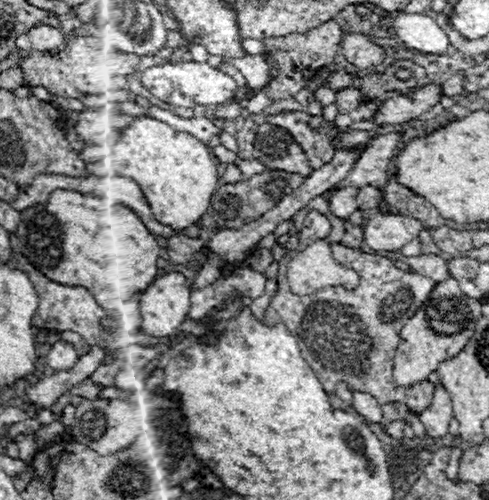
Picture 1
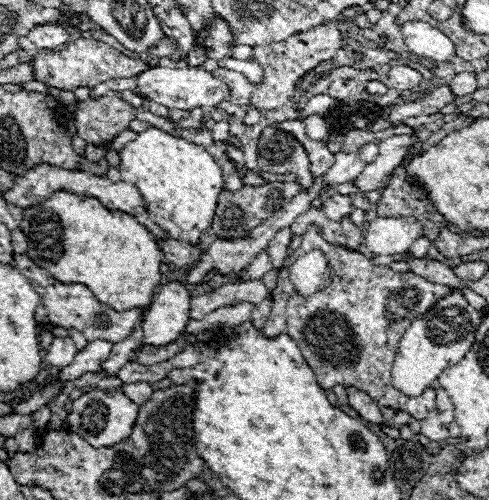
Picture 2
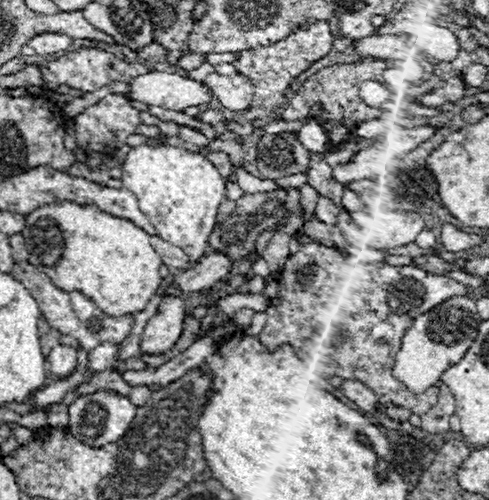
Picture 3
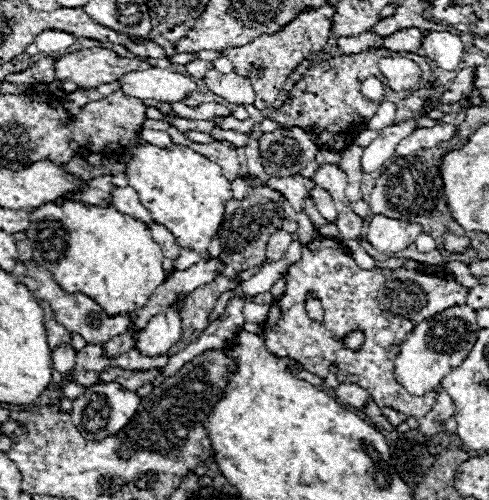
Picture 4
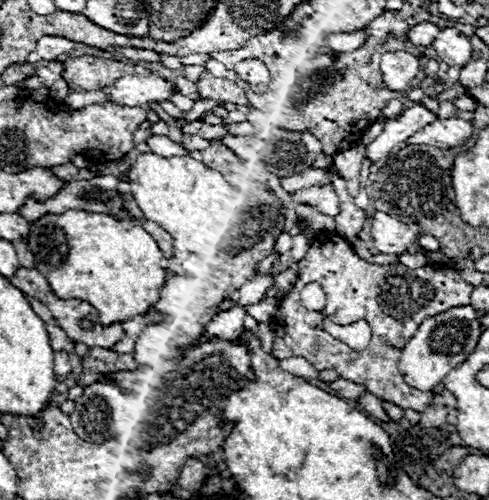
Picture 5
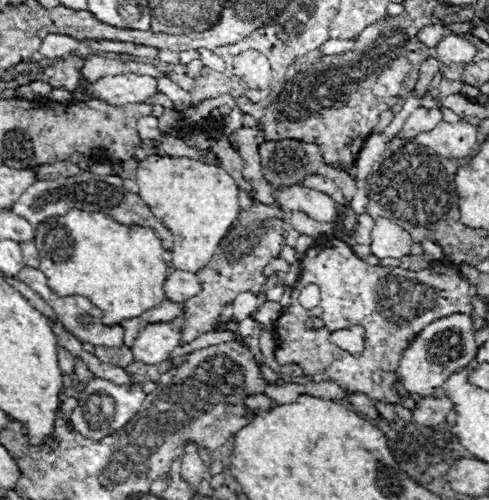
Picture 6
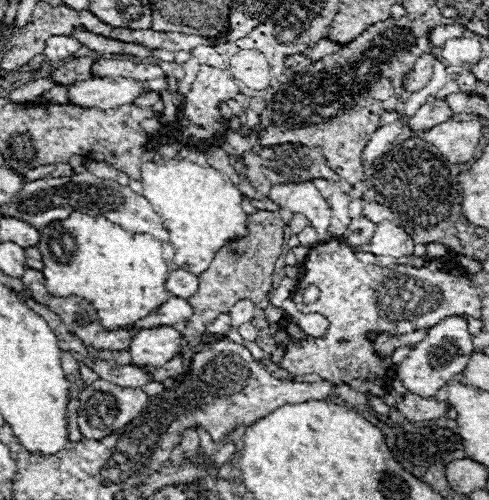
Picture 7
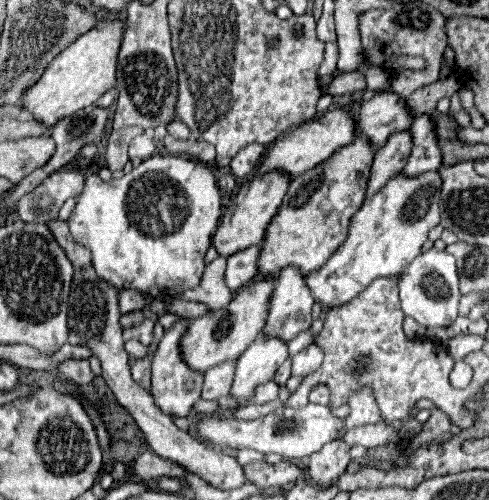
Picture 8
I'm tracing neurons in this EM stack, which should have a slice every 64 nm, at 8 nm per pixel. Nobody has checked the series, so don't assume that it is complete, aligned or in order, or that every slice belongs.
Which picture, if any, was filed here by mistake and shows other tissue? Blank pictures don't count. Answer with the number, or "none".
8

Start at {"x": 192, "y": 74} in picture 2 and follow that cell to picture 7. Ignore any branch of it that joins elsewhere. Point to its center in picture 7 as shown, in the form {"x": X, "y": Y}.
{"x": 107, "y": 93}

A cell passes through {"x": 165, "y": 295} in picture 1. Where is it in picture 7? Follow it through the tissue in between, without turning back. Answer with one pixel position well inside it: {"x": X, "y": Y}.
{"x": 154, "y": 347}

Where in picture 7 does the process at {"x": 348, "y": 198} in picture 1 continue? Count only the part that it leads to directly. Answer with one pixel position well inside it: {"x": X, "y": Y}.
{"x": 304, "y": 198}

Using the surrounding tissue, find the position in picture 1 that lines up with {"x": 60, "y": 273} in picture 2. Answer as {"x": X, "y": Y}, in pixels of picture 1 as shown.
{"x": 61, "y": 277}

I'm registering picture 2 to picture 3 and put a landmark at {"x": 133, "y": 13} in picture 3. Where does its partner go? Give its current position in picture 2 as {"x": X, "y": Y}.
{"x": 135, "y": 9}

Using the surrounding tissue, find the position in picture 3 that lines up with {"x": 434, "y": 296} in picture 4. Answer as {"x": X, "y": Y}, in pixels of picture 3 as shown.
{"x": 436, "y": 292}

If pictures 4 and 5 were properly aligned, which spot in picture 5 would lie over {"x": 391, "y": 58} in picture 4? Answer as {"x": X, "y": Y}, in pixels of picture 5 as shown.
{"x": 393, "y": 54}

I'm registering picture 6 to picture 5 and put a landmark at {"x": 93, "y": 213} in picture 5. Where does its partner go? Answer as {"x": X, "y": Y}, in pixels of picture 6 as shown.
{"x": 95, "y": 209}

